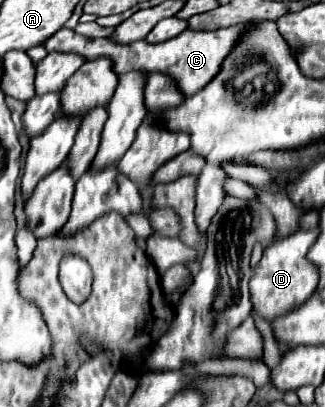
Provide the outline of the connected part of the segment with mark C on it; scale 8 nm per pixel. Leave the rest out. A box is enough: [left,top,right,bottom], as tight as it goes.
[43,25,249,97]

